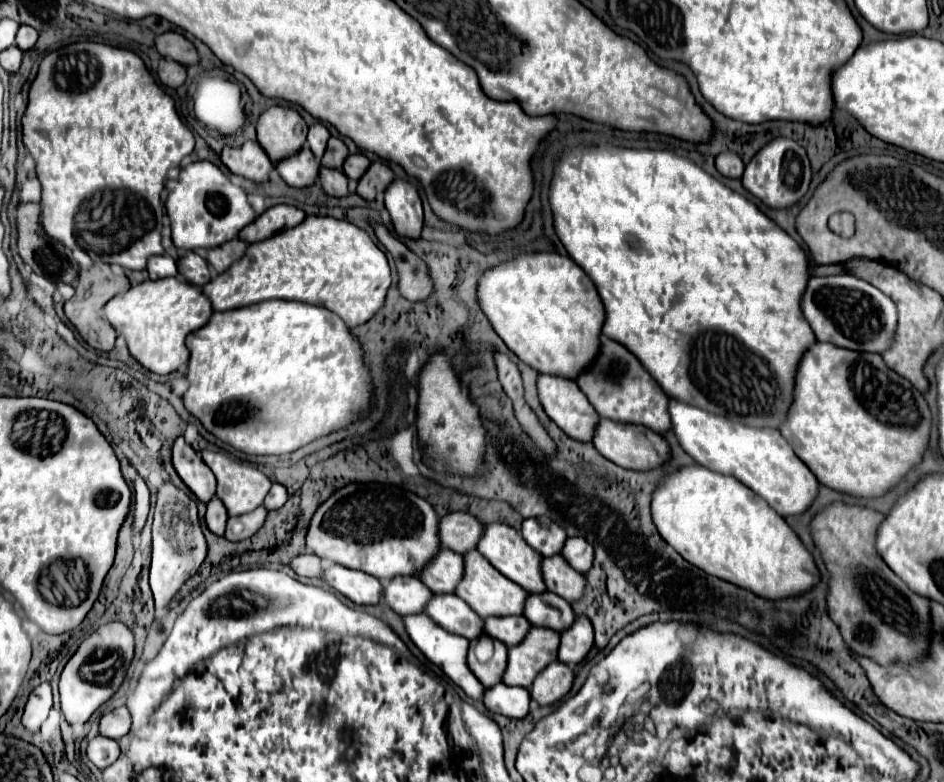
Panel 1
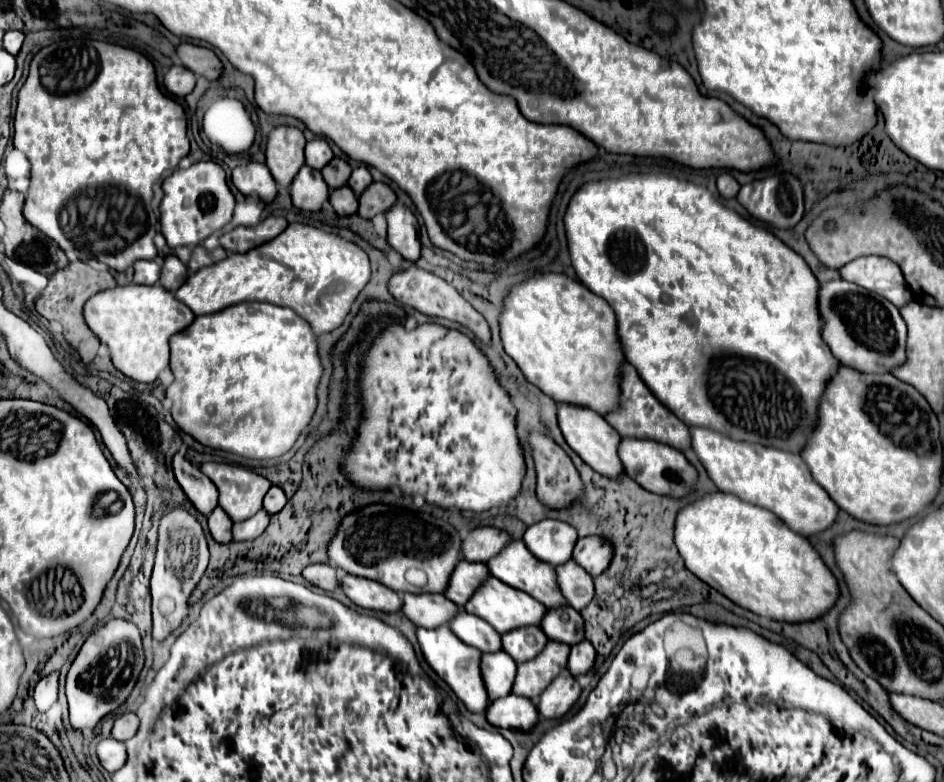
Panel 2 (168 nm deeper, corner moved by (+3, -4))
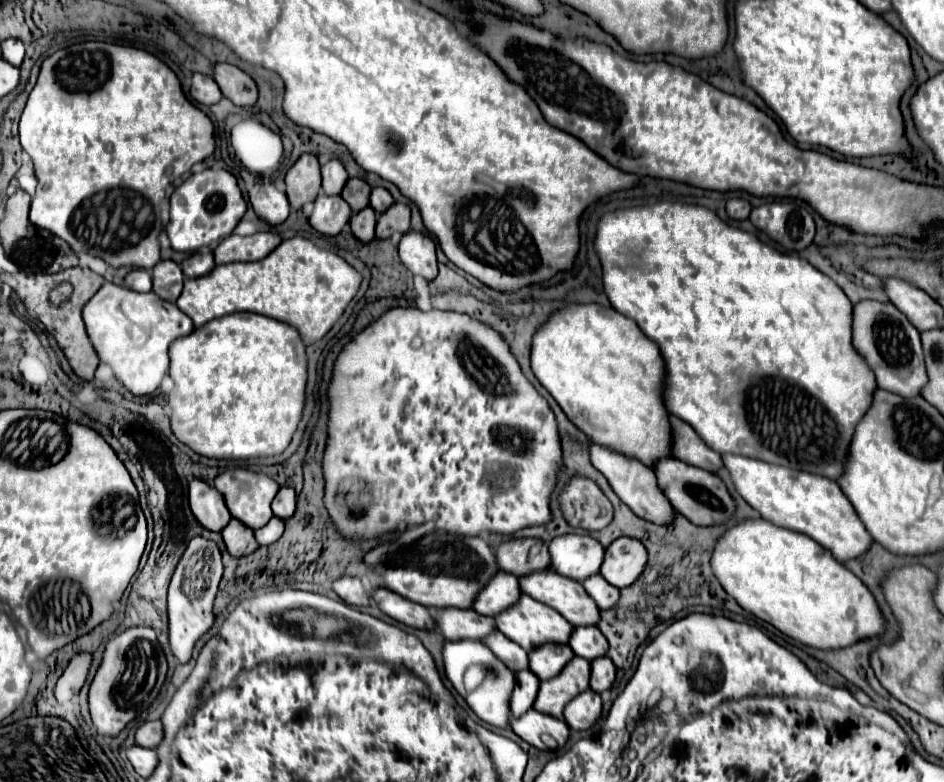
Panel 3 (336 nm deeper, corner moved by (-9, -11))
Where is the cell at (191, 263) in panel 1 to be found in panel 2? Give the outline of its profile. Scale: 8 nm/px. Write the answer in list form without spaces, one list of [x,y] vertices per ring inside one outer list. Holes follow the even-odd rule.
[[[168,255],[164,259],[164,277],[160,277],[160,285],[176,293],[176,289],[180,289],[180,285],[184,285],[186,279],[188,279],[188,267],[176,255]]]

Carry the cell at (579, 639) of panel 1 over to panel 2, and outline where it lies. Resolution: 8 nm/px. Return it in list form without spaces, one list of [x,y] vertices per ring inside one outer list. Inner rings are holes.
[[[582,639],[580,643],[572,645],[570,649],[570,657],[568,657],[568,671],[576,677],[576,675],[582,675],[586,673],[592,665],[594,665],[594,659],[596,659],[596,651],[592,647],[590,641]]]

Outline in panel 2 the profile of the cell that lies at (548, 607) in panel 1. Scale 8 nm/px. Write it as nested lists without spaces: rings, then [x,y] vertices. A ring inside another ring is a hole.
[[[570,605],[548,609],[540,621],[540,629],[546,633],[548,639],[568,645],[574,645],[576,641],[584,639],[582,615]]]

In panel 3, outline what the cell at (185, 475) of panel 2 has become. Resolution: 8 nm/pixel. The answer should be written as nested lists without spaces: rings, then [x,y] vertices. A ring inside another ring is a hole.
[[[202,480],[190,482],[190,510],[210,532],[222,532],[222,528],[232,520],[220,492]]]

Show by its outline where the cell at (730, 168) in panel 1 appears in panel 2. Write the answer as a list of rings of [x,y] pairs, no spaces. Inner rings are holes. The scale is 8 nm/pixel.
[[[722,171],[722,173],[718,175],[718,191],[720,191],[722,197],[726,197],[726,199],[736,197],[738,189],[740,189],[740,185],[738,185],[738,181],[736,181],[730,173]]]

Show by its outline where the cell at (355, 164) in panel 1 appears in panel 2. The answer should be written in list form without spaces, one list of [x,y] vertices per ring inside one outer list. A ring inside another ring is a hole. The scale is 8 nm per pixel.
[[[366,165],[356,167],[356,169],[352,171],[350,179],[348,179],[348,185],[354,189],[356,195],[360,195],[360,193],[370,185],[370,183],[372,183],[372,175],[370,175],[370,171],[366,169]]]

